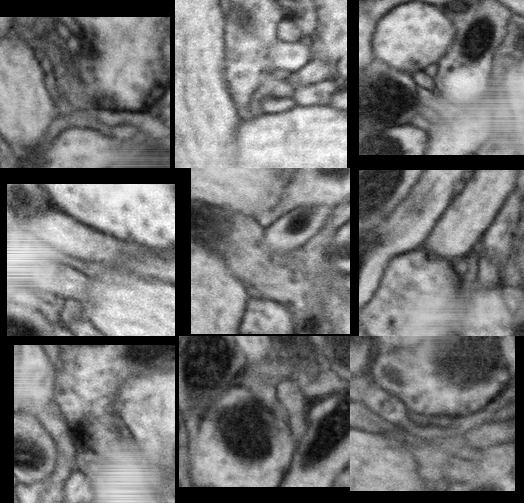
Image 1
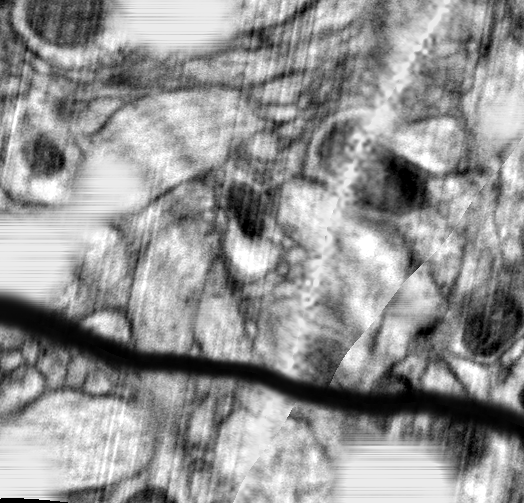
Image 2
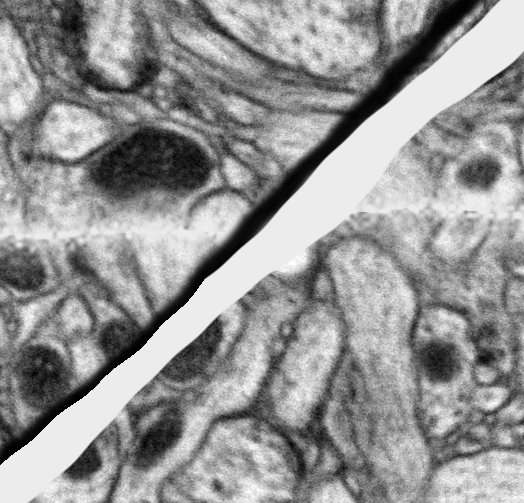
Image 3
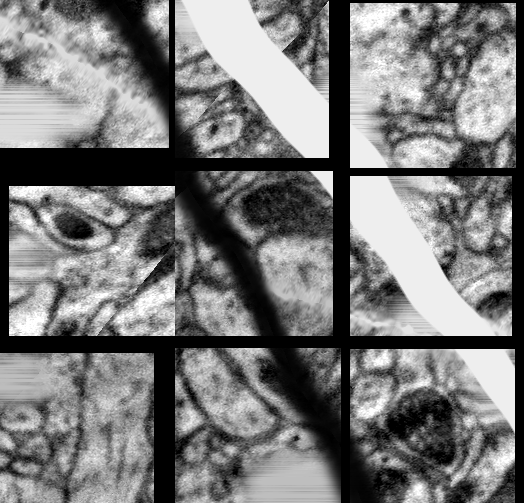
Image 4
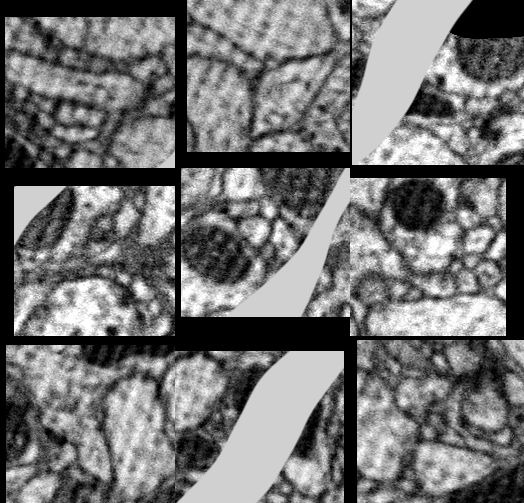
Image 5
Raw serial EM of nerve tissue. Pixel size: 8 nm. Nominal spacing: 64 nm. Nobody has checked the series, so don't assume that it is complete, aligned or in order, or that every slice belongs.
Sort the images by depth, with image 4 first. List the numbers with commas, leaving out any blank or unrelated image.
4, 1, 3, 2, 5

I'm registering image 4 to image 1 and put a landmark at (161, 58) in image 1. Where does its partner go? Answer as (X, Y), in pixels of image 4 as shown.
(322, 54)

